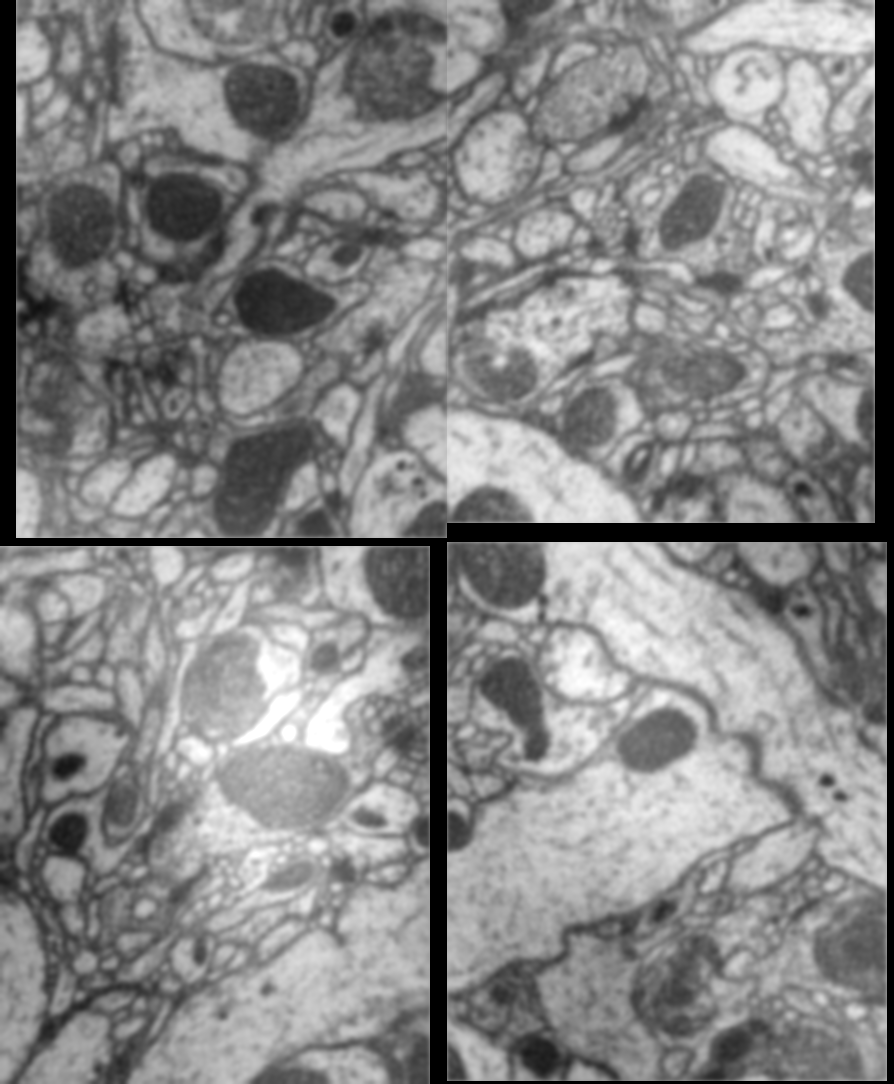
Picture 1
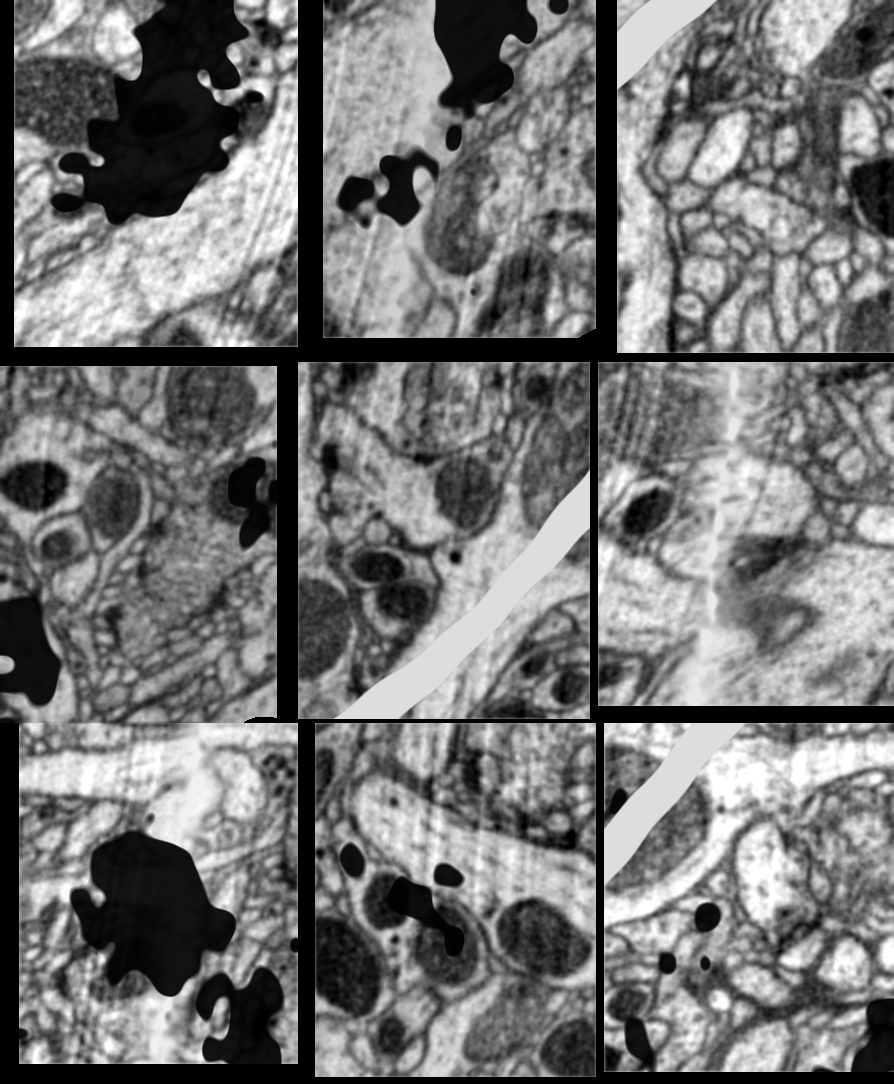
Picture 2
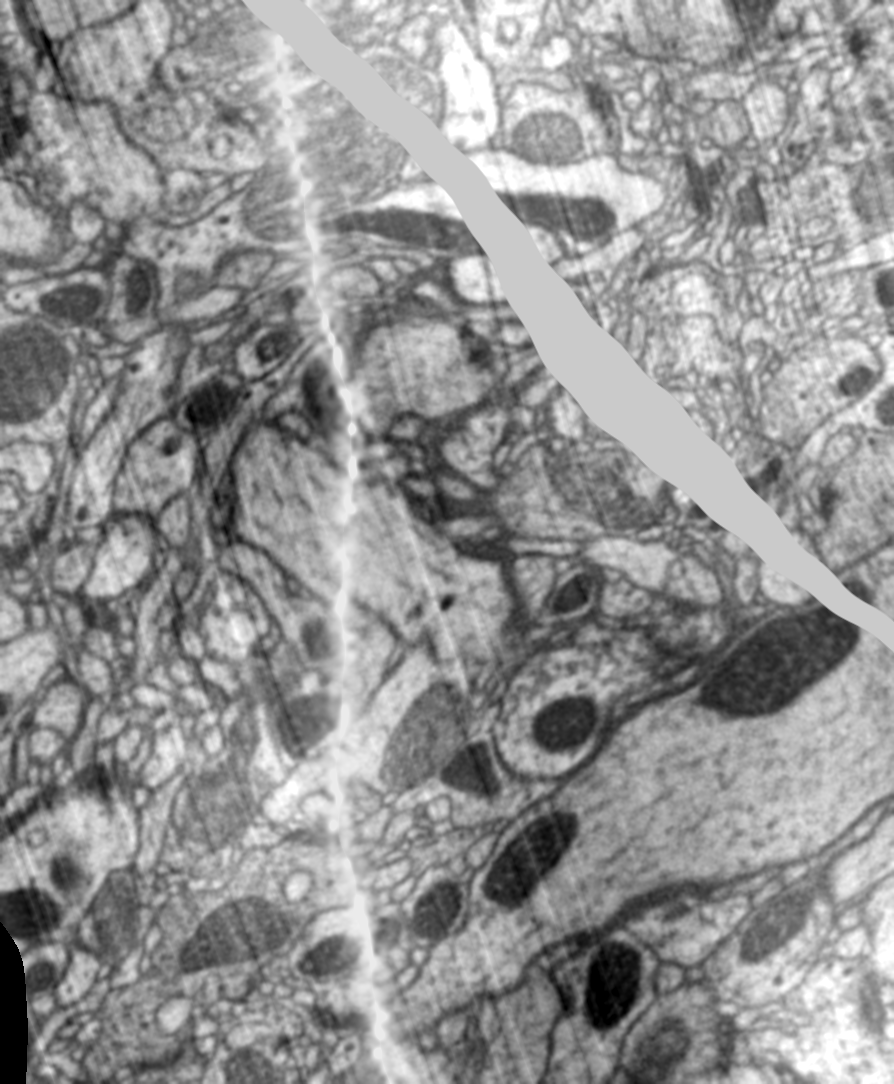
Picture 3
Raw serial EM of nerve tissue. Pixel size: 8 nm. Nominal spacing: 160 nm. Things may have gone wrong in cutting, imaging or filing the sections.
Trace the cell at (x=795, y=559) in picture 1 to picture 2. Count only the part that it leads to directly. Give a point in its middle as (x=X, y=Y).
(x=774, y=501)

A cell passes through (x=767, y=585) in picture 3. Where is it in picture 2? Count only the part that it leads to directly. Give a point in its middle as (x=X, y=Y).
(x=878, y=523)

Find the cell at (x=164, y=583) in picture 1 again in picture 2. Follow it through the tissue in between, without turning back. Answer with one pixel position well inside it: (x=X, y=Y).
(x=786, y=225)

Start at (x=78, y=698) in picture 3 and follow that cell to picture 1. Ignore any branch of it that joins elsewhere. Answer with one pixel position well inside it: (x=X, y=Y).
(x=85, y=591)

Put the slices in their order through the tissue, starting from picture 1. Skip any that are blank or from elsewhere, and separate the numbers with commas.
1, 2, 3

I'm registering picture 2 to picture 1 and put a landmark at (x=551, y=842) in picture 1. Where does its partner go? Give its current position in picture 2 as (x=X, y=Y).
(x=353, y=99)

